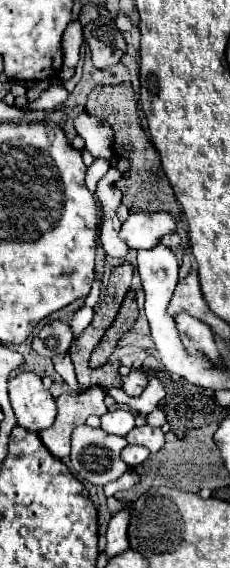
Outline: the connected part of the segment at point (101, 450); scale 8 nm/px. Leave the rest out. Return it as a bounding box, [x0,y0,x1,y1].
[71,425,127,487]

